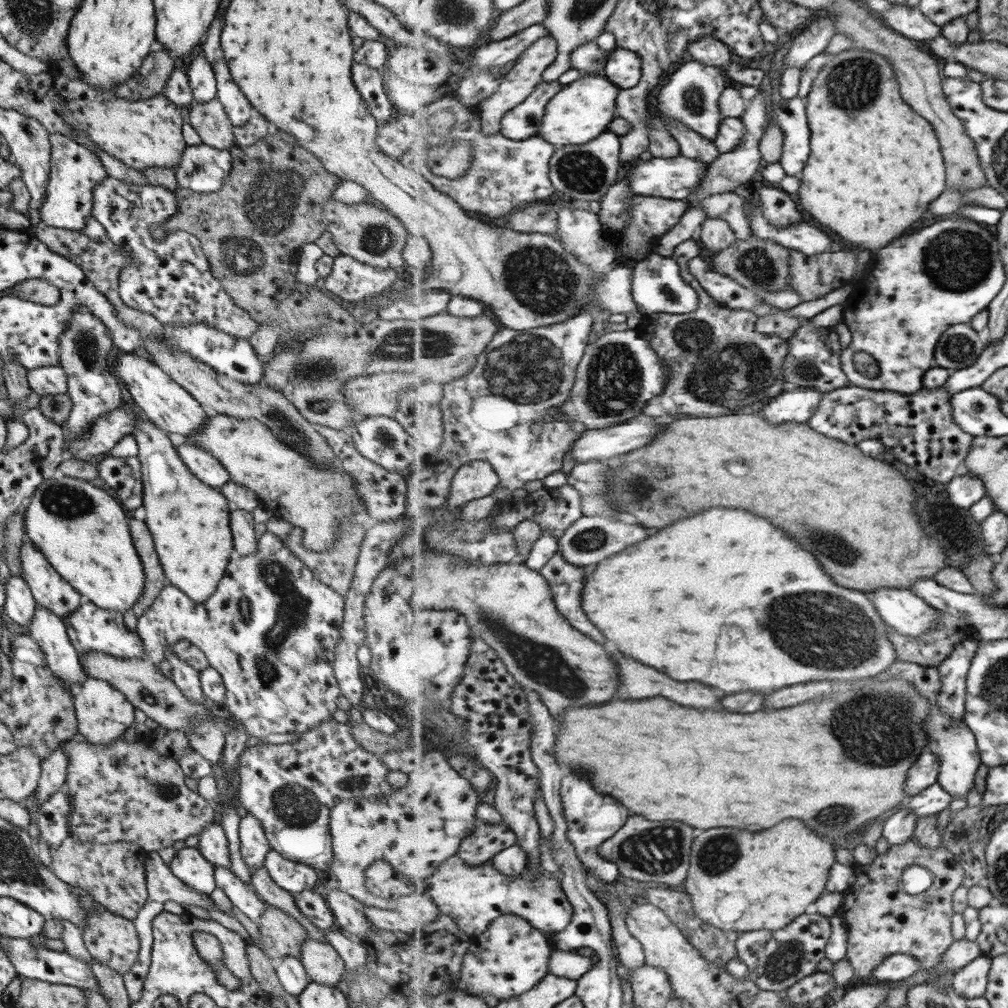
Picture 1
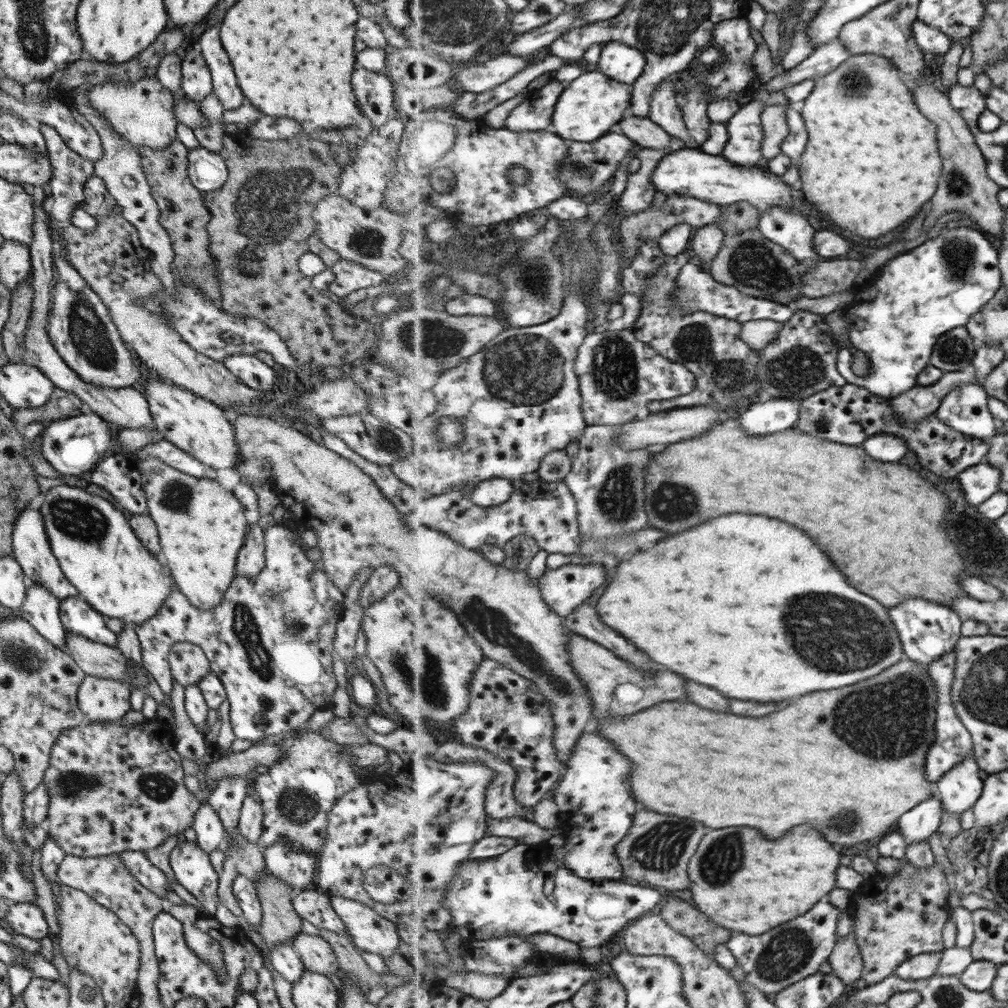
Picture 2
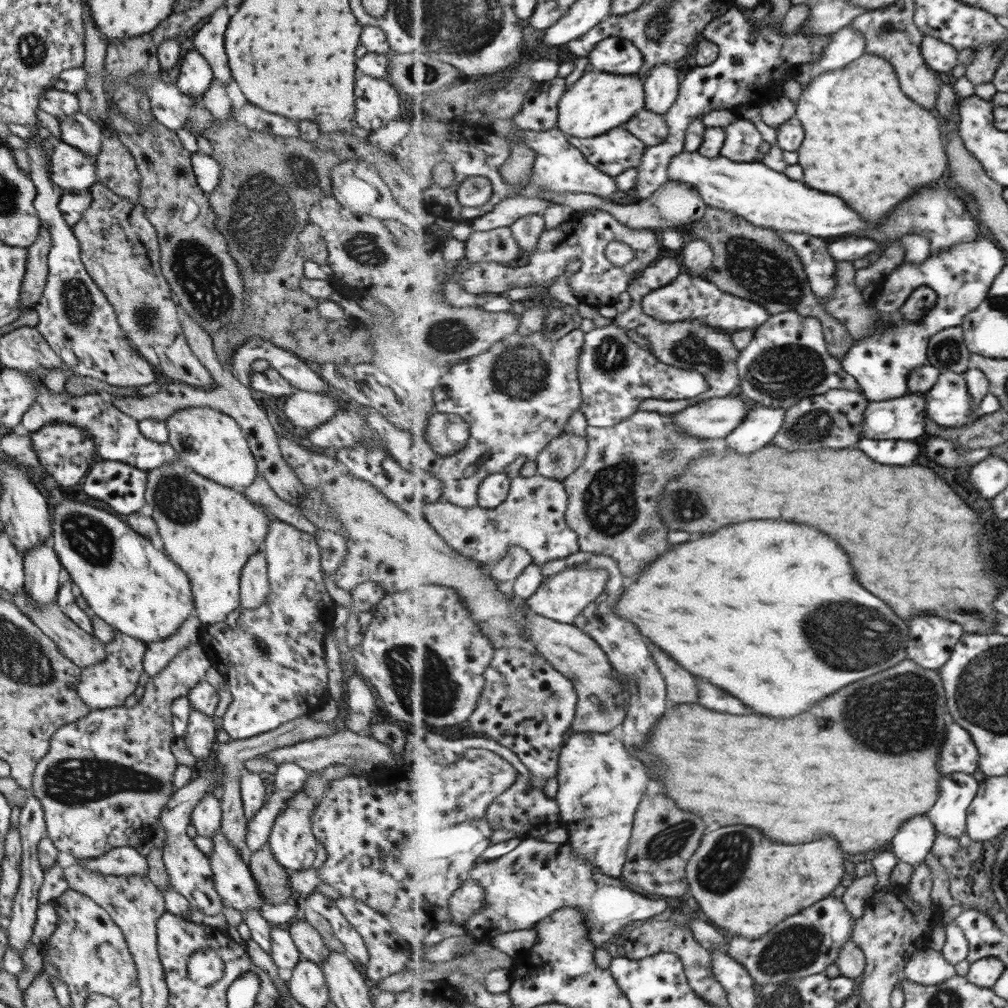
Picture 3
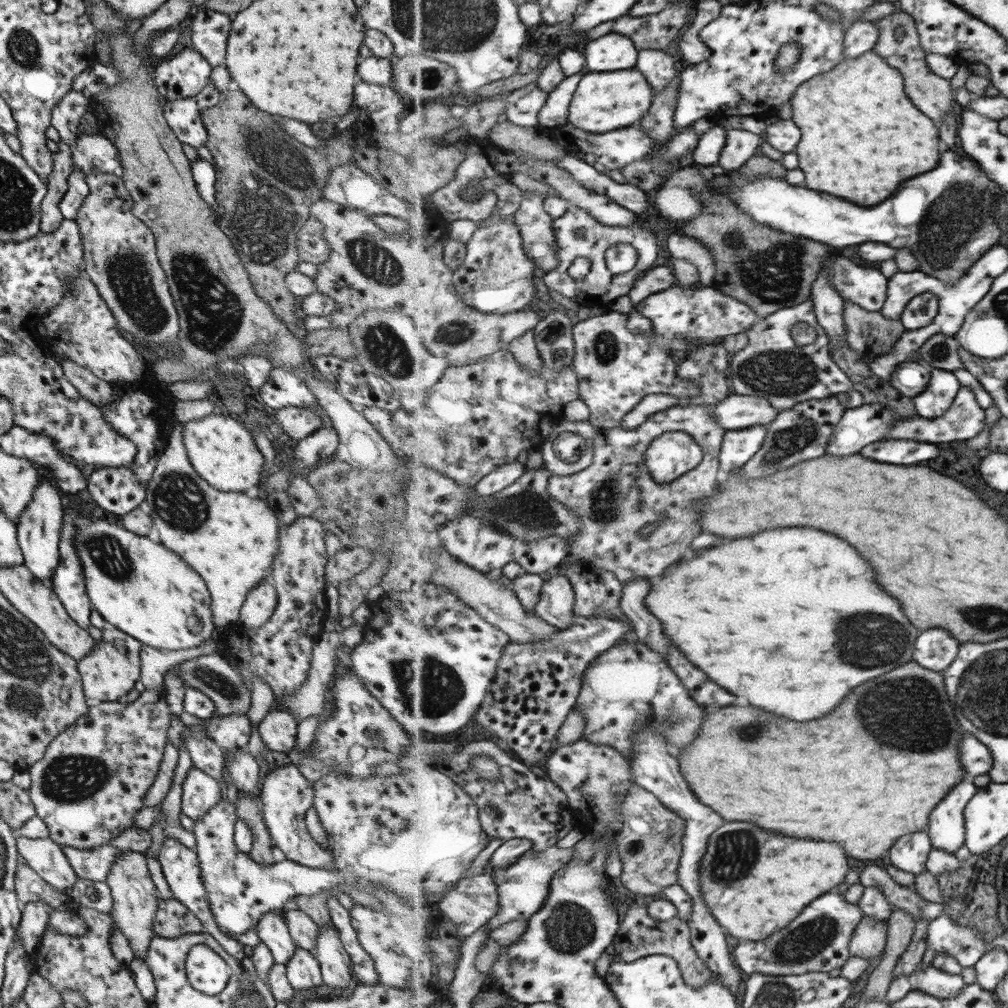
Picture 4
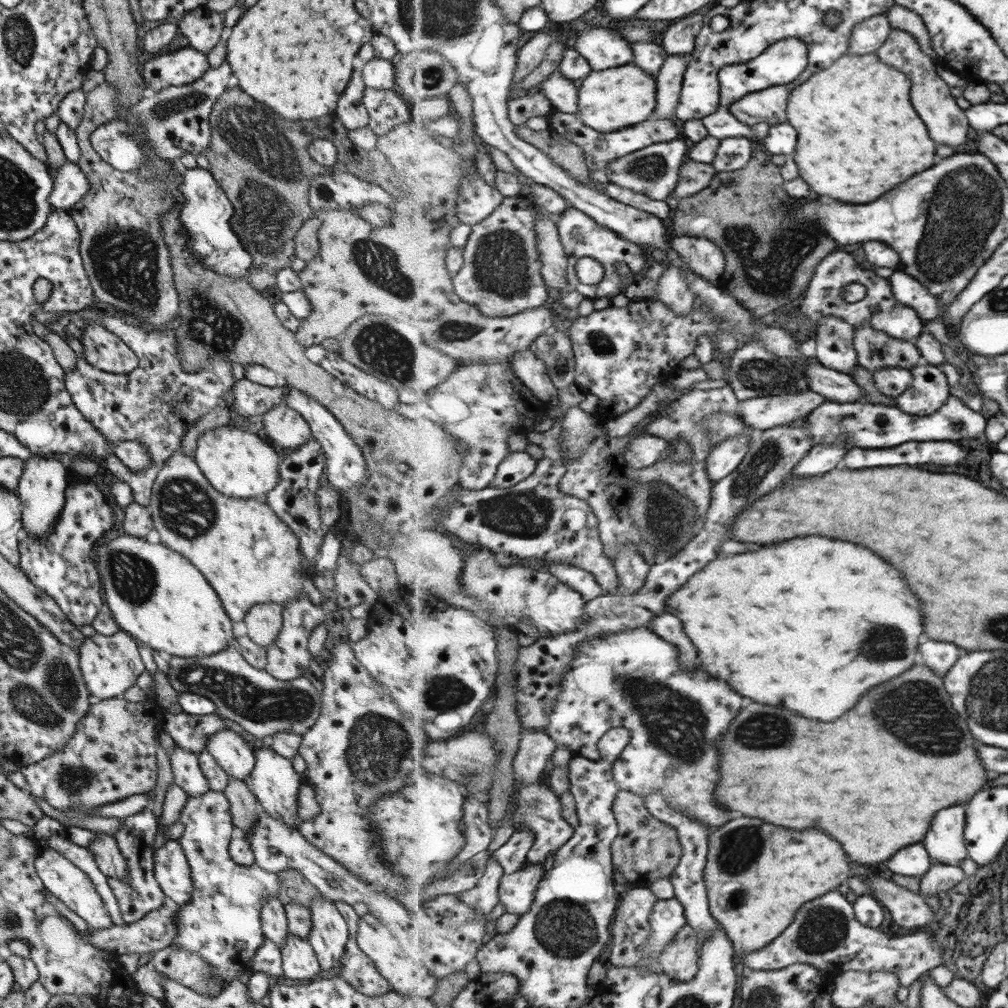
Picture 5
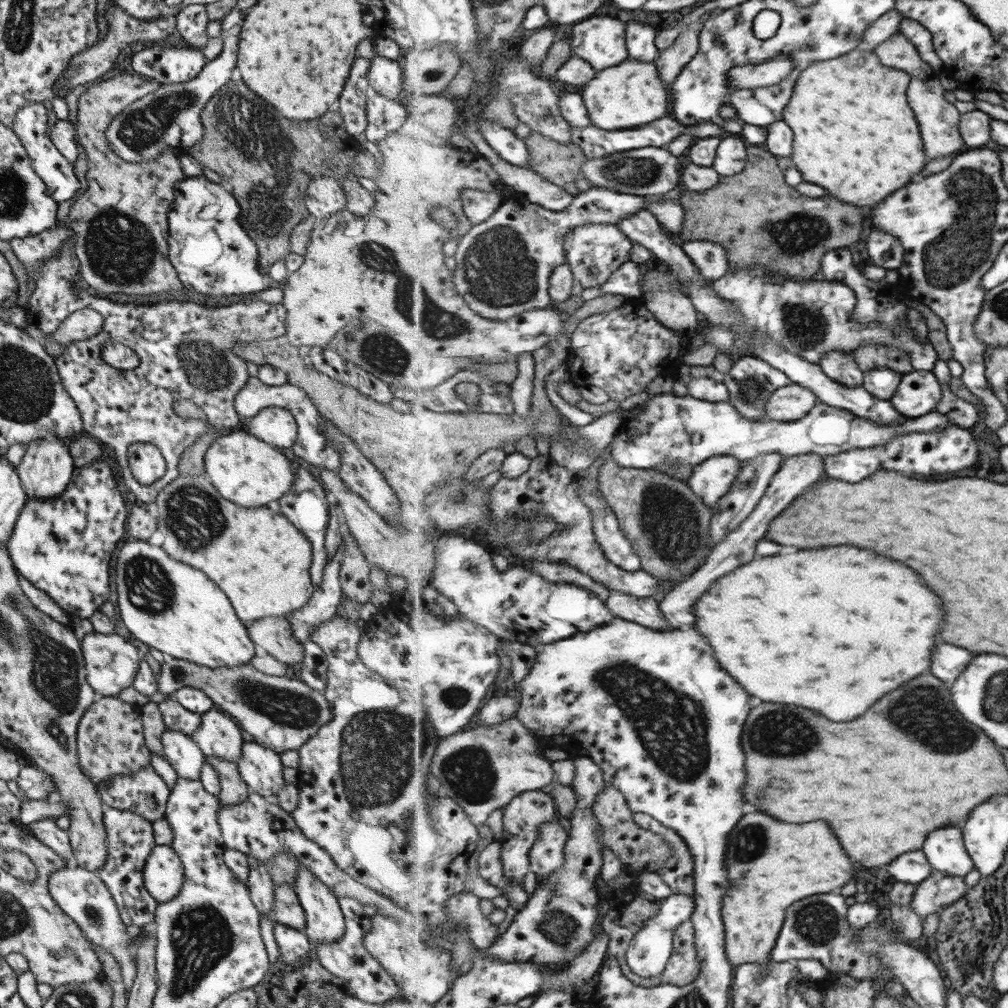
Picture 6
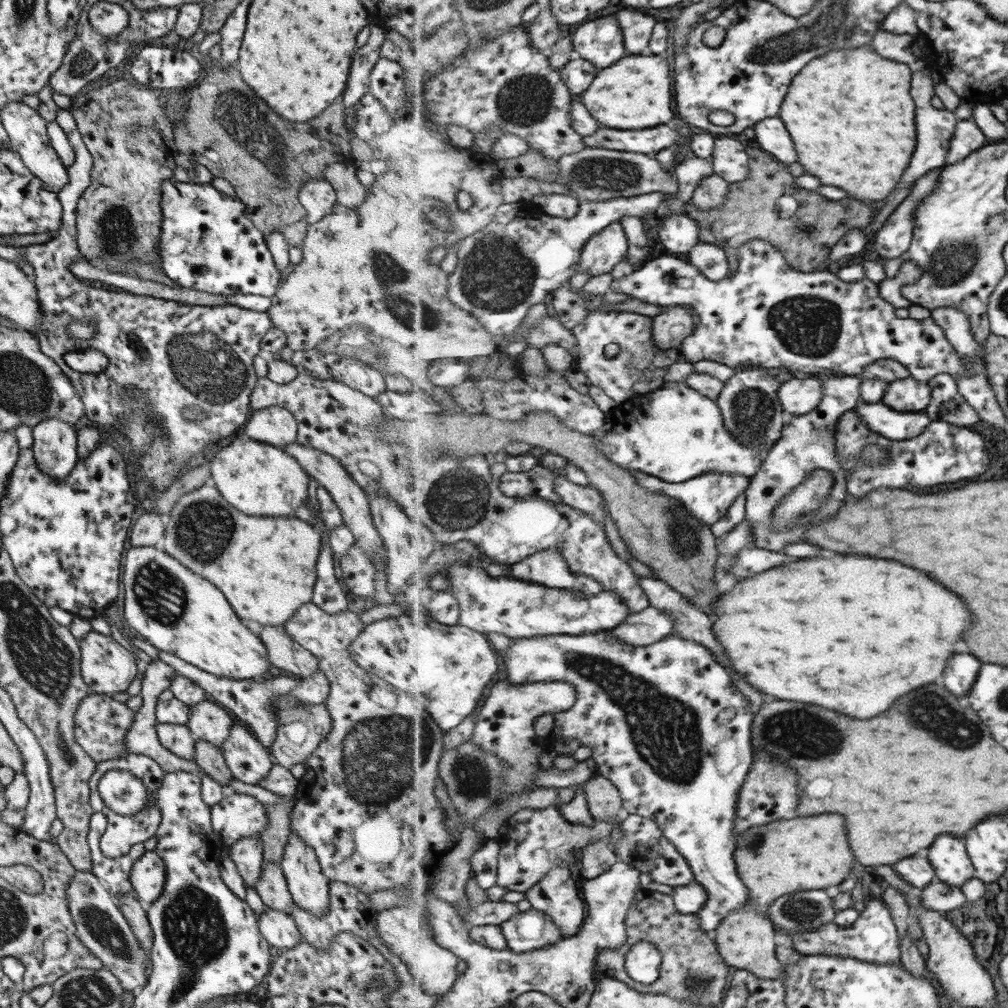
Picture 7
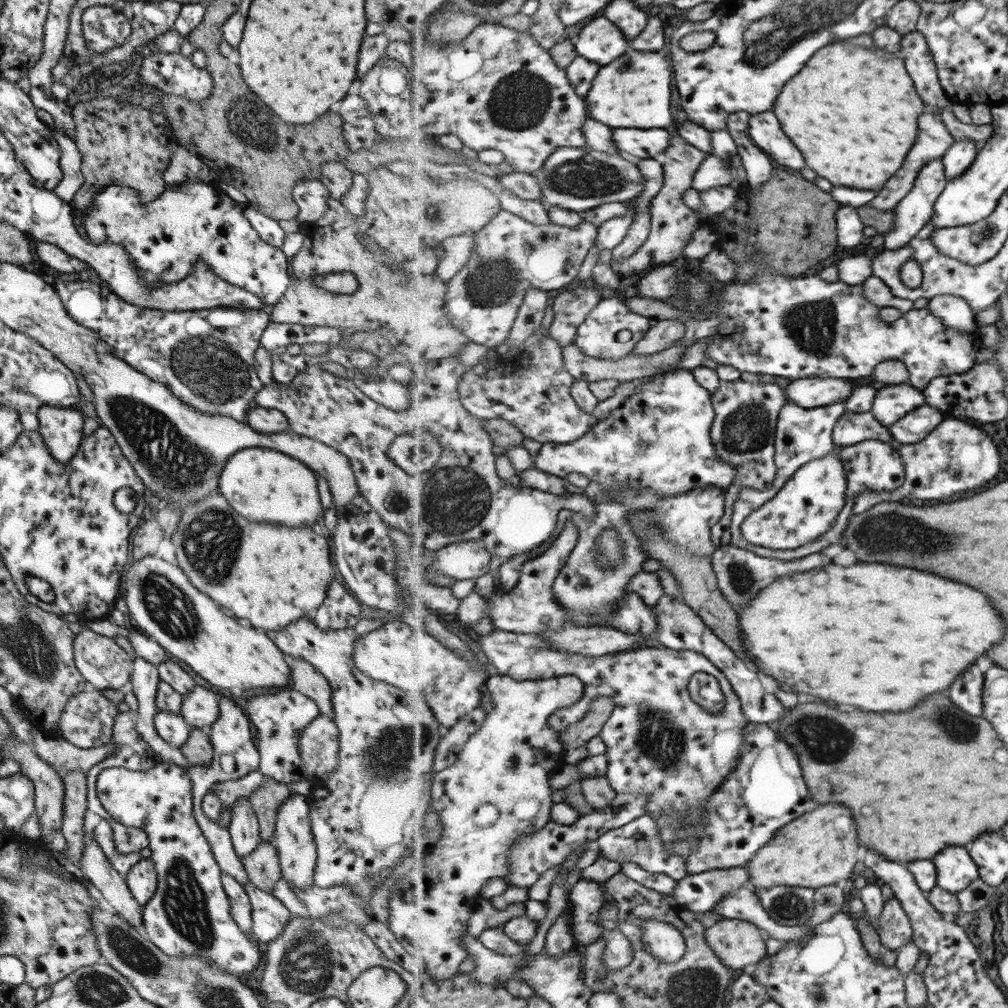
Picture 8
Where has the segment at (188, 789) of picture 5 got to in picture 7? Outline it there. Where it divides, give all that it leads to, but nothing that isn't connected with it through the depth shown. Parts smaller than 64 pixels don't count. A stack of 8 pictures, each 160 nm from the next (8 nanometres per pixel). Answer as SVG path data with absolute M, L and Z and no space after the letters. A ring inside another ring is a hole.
M156 723L154 726L161 746L181 758L193 761L193 747L195 737L190 730L182 724Z

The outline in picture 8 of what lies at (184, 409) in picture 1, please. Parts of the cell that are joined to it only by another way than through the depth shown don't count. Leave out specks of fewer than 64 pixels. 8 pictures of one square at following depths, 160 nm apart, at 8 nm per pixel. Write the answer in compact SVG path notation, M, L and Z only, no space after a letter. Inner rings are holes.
M265 447L245 448L233 454L219 474L219 492L237 514L253 522L299 528L317 522L324 512L314 472L301 461Z

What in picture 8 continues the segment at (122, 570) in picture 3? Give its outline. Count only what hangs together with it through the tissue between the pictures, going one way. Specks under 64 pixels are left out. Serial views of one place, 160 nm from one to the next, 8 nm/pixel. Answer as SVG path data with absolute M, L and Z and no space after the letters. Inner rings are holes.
M148 555L133 561L125 572L125 604L129 617L139 627L139 632L155 641L171 658L181 660L197 676L201 676L210 685L223 688L232 693L257 688L283 688L289 682L290 670L286 657L276 648L275 643L256 628L246 629L231 618L225 618L221 608L211 602L205 602L205 594L193 588L181 569L161 558Z

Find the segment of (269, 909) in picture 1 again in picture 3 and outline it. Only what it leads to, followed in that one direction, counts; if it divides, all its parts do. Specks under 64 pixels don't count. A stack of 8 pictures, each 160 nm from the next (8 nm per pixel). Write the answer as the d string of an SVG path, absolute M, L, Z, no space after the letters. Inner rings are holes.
M267 843L250 852L245 861L264 903L271 906L294 901L287 871L273 858Z

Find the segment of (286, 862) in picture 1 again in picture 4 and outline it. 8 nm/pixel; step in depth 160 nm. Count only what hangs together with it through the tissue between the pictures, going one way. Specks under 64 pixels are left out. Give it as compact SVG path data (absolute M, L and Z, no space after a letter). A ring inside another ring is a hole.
M285 764L274 767L270 771L264 769L262 773L259 790L256 795L260 815L266 826L271 839L275 841L275 847L279 848L285 856L285 862L297 863L307 868L330 868L333 857L329 850L321 849L307 833L303 816L308 808L312 806L313 783L309 783L297 771L295 765Z

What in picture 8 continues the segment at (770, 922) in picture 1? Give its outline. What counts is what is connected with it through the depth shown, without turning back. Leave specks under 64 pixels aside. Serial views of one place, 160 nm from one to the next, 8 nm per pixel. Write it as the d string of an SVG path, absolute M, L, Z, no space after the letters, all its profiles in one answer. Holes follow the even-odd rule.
M833 804L819 806L817 810L797 818L787 824L777 836L769 842L765 850L757 852L757 858L747 864L750 870L752 887L775 888L775 886L803 886L803 888L821 888L837 884L839 880L851 878L859 862L859 832L851 808ZM723 919L707 928L707 941L716 954L735 970L749 971L767 955L766 933L741 919Z

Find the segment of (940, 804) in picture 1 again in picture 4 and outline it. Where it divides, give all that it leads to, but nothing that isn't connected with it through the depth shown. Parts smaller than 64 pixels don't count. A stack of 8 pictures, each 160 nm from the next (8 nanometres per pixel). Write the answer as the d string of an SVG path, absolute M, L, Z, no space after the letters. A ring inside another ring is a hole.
M928 831L907 834L887 853L888 864L896 866L899 870L918 875L926 869L926 862L933 849Z

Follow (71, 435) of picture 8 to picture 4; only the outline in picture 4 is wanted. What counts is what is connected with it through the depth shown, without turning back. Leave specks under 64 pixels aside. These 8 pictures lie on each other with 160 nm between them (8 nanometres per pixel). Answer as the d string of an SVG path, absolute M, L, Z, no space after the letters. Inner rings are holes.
M37 479L32 492L32 499L28 502L24 513L19 517L16 526L16 540L23 558L23 562L33 578L52 590L51 575L58 563L60 530L62 527L62 509L59 503L58 489L47 480Z

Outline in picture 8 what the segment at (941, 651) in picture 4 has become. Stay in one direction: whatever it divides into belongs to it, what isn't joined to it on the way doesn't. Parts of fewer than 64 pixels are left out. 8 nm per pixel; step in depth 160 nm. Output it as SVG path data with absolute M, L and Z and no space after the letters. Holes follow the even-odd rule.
M975 664L971 666L957 682L951 686L951 696L961 710L965 710L971 716L984 716L984 686L985 672Z

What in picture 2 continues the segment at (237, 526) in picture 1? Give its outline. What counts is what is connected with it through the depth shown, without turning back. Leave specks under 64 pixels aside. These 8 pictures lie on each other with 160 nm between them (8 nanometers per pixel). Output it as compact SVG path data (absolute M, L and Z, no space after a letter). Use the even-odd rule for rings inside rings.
M257 524L249 525L249 532L245 544L241 546L237 560L235 560L235 574L243 578L252 578L261 572L264 567L263 530Z

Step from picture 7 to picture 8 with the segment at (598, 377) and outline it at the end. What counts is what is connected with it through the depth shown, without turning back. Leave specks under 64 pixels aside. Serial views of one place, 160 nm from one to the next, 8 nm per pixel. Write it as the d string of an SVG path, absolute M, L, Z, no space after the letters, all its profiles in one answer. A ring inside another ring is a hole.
M626 297L601 299L599 304L588 314L584 325L578 330L575 343L589 357L597 357L605 361L619 361L620 358L627 357L629 353L634 352L636 344L652 328L653 320L631 312L626 299ZM621 330L632 333L631 339L626 342L619 342L617 334Z

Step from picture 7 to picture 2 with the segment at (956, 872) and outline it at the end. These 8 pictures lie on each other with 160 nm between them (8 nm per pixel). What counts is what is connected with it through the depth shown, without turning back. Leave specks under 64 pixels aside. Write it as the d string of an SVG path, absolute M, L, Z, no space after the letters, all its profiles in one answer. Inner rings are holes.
M974 756L966 758L938 782L937 795L943 801L945 812L963 814L976 806L984 792L981 769Z

